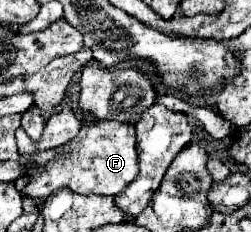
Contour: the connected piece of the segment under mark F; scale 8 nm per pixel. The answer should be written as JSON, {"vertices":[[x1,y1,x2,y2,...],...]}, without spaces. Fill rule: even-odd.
{"vertices":[[84,122,78,136,70,142,32,154,30,158,20,154,18,162,28,176,28,184,22,190,22,196,46,198,60,188,70,188,78,194,120,194,136,176,138,176,138,158,136,158,136,134,134,124,122,122]]}

